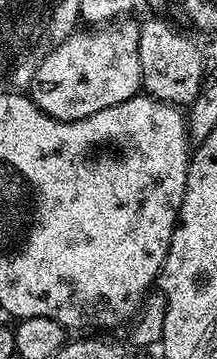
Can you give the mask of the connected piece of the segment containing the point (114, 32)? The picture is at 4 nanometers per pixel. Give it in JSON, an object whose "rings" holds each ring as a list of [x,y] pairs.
{"rings":[[[123,18],[86,30],[90,32],[72,33],[40,63],[28,89],[30,99],[52,118],[79,120],[139,95],[143,91],[139,25],[134,18]]]}

